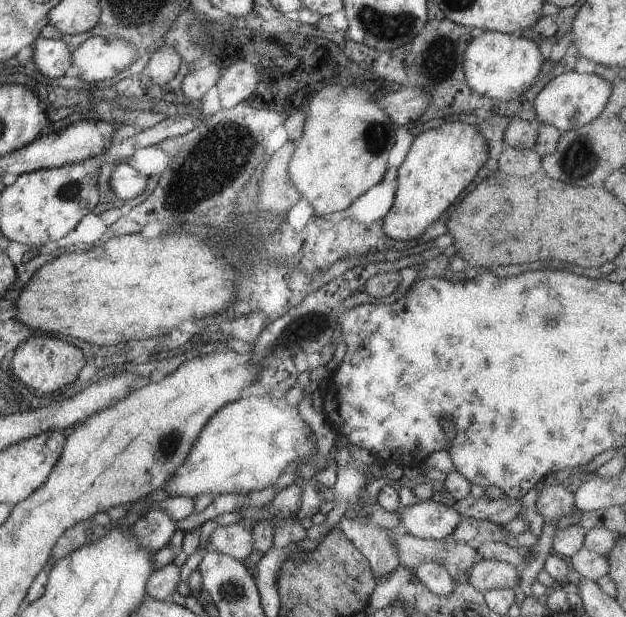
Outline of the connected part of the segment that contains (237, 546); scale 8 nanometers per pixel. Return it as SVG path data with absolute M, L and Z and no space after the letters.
M242 523L218 526L209 535L208 551L228 554L234 559L243 561L252 553L252 530Z

